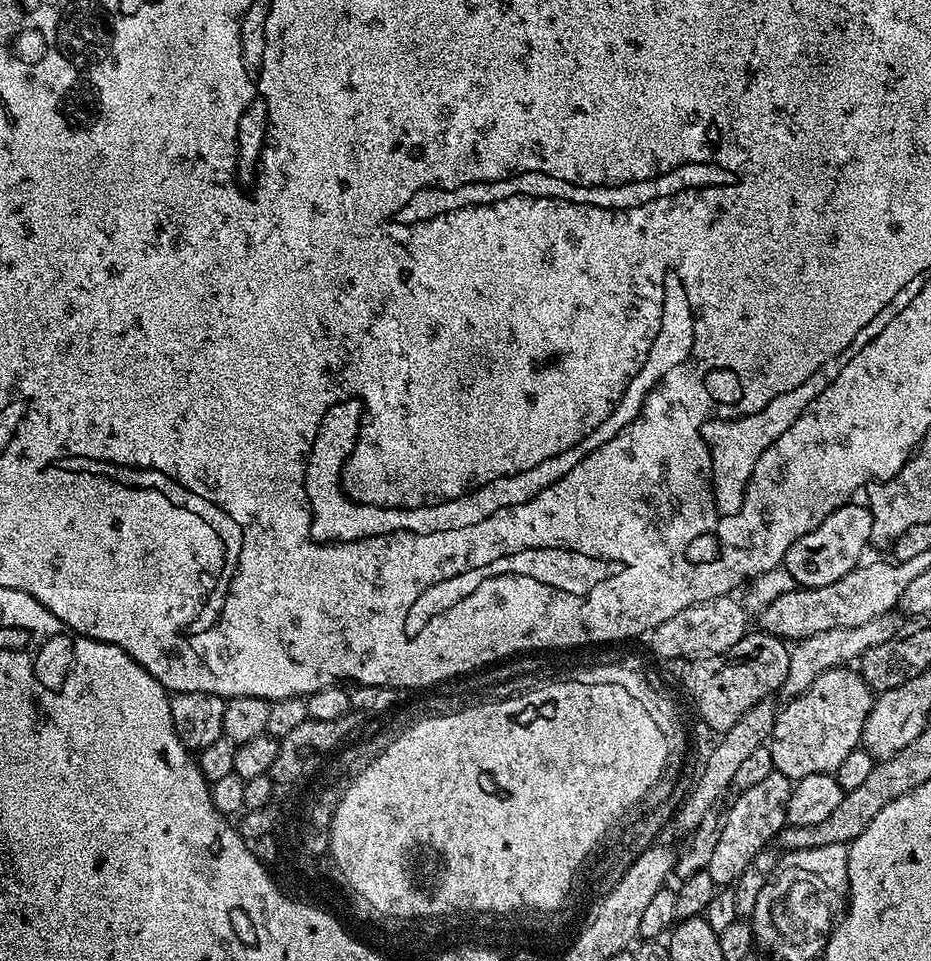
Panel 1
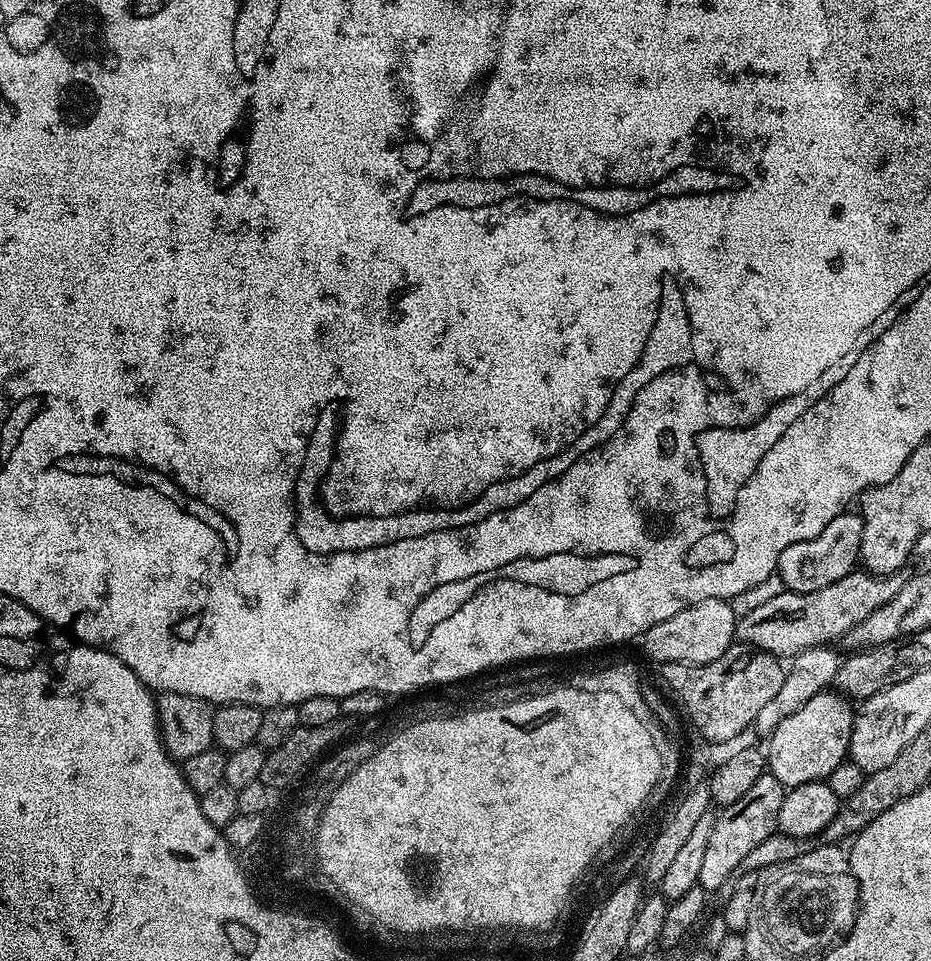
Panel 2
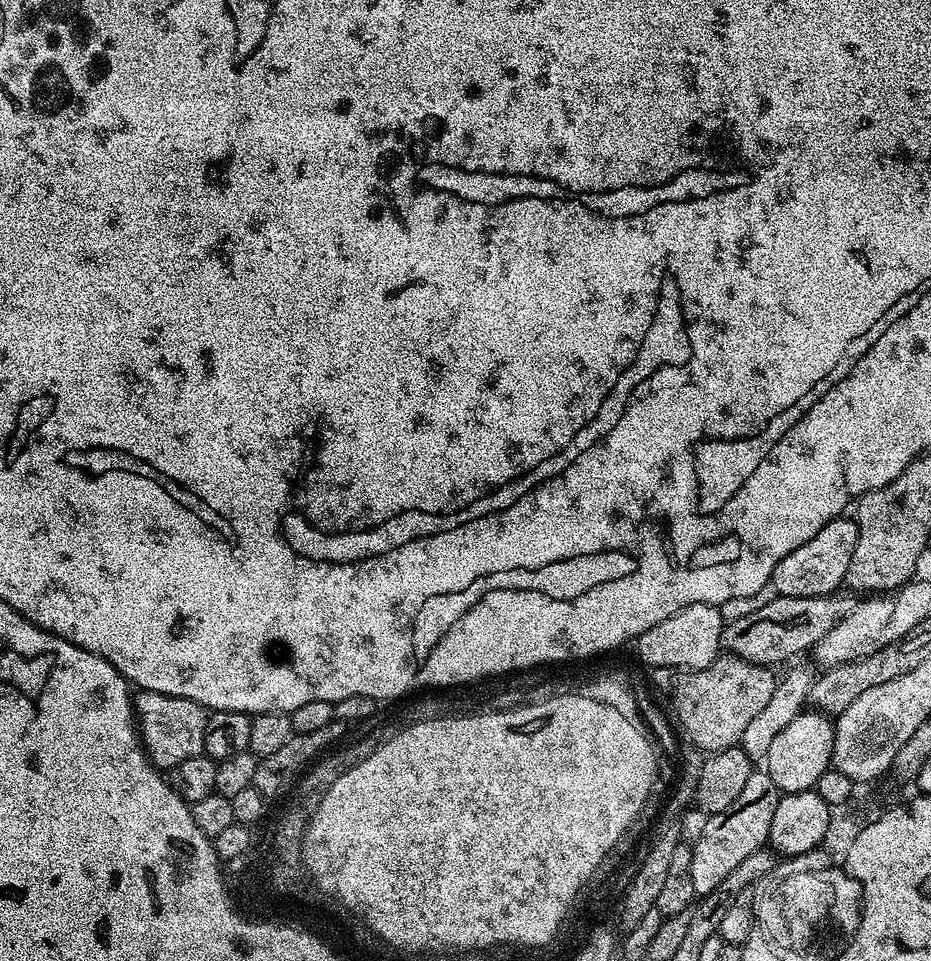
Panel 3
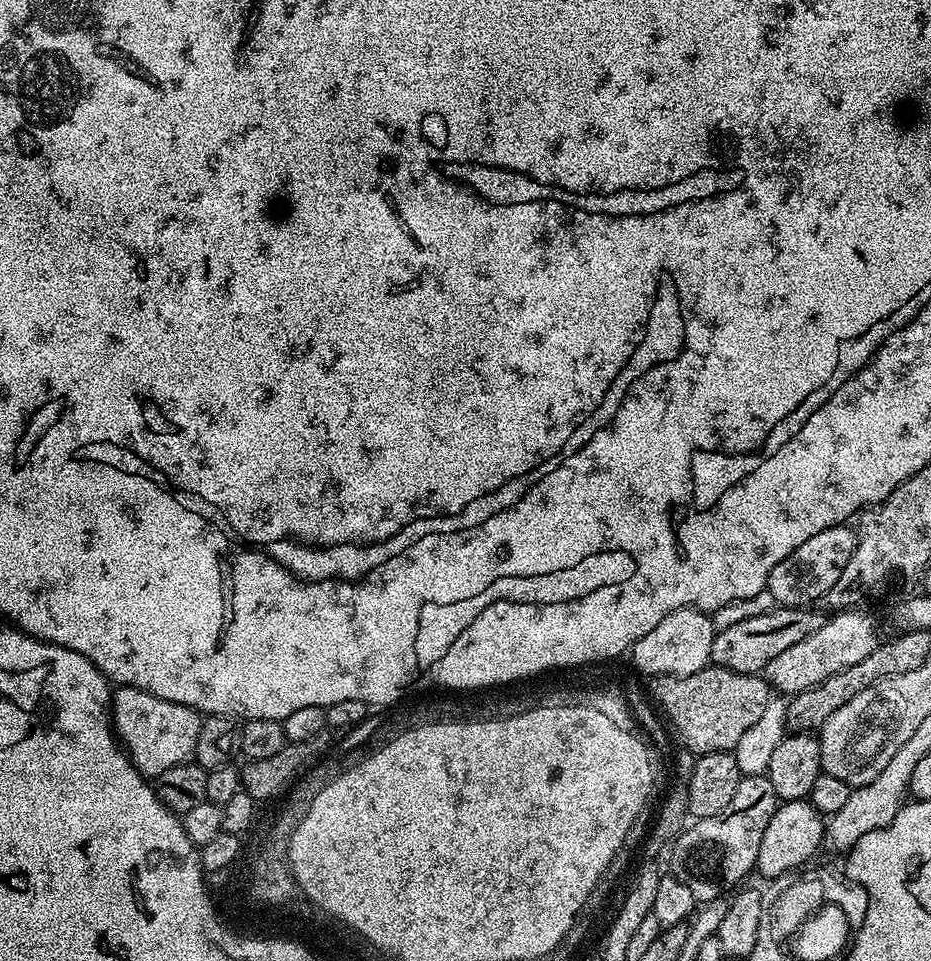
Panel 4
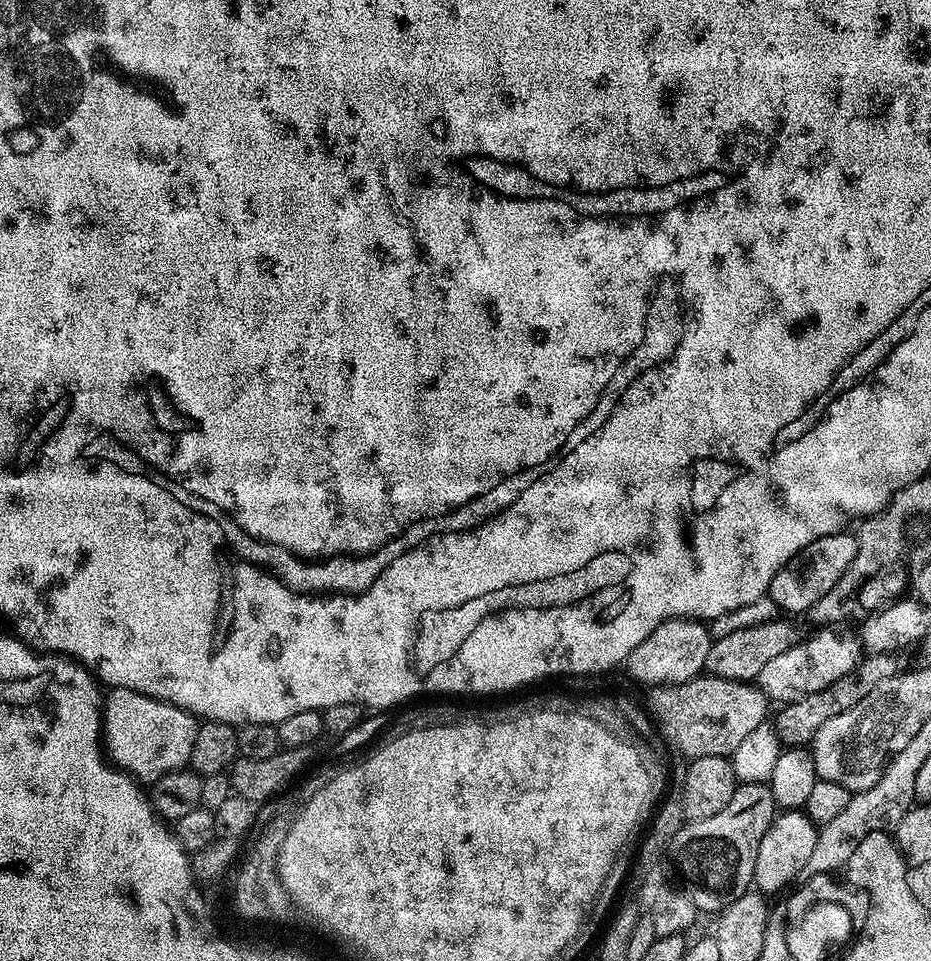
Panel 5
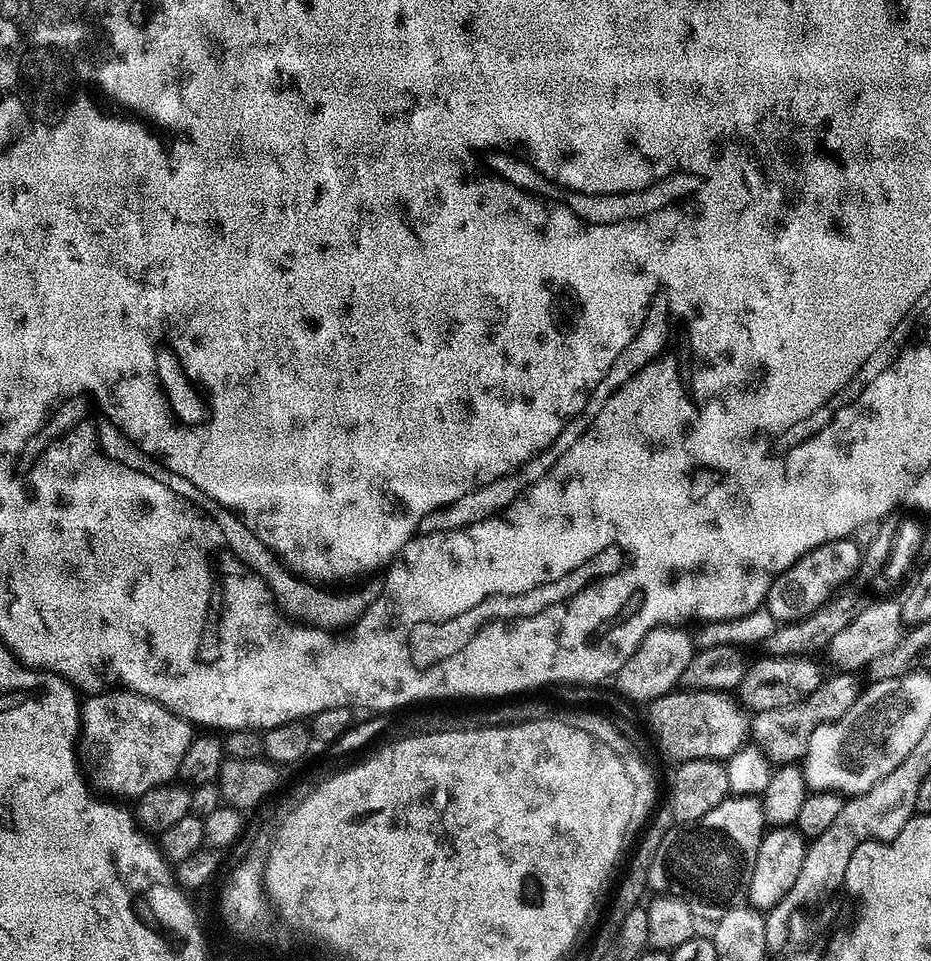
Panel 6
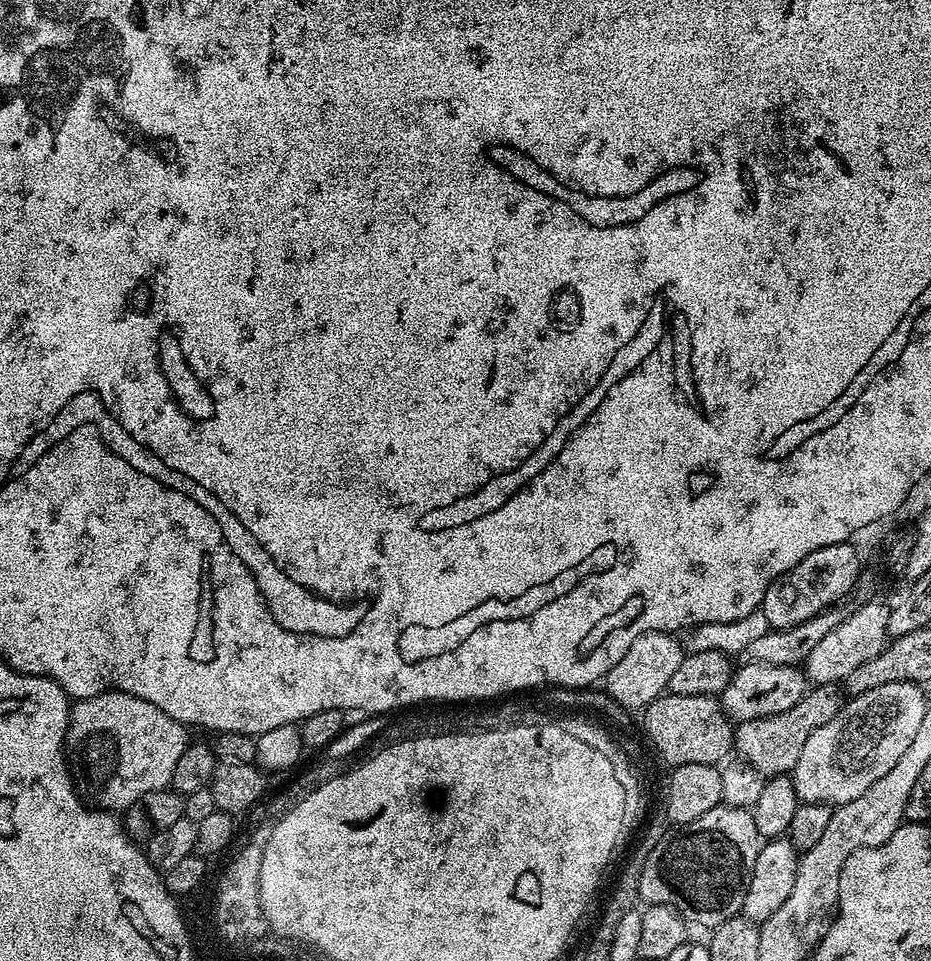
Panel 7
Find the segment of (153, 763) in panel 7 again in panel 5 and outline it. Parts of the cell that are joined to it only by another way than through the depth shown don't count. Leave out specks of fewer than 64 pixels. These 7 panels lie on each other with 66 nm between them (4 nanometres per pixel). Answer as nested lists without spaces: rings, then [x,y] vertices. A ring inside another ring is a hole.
[[[114,688],[102,700],[102,744],[107,759],[140,782],[151,782],[168,772],[187,769],[197,727],[197,717],[186,709],[134,690]]]

